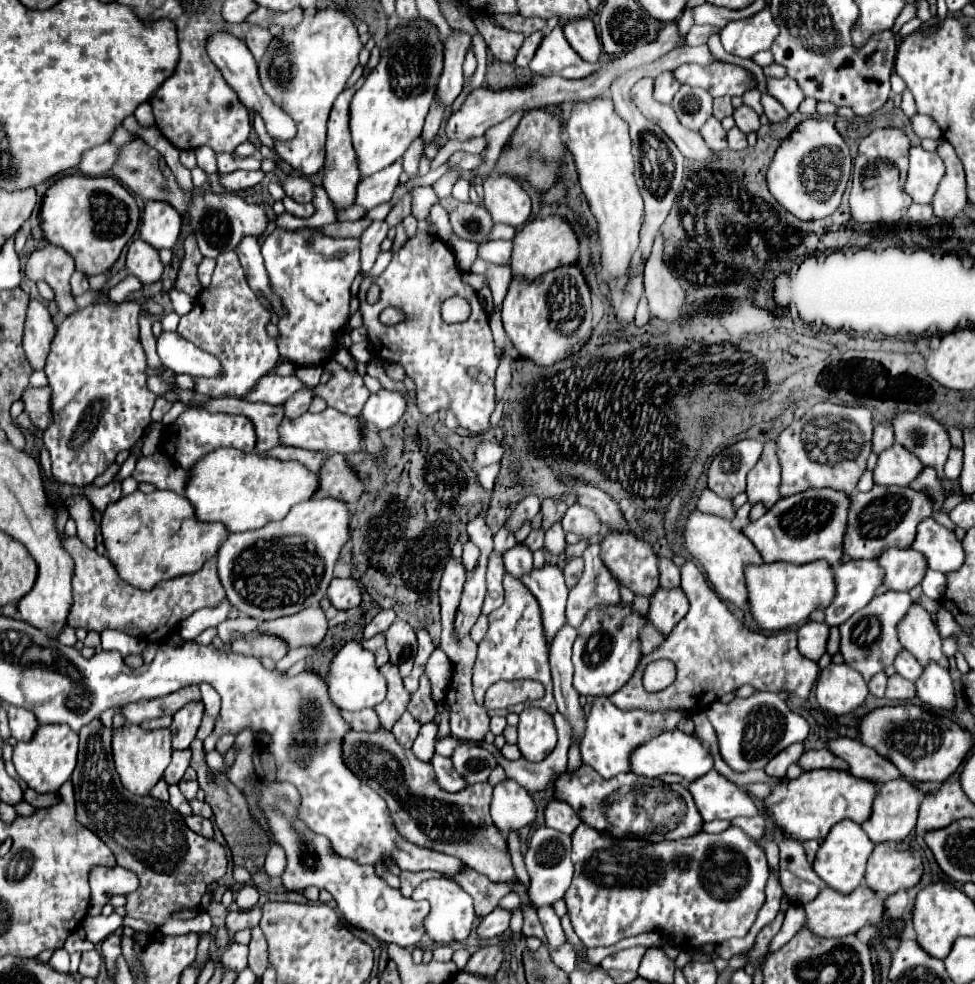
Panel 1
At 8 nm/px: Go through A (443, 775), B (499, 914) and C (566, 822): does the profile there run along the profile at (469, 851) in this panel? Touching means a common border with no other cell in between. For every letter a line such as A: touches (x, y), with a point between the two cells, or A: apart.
A: touches (440, 786)
B: apart
C: apart

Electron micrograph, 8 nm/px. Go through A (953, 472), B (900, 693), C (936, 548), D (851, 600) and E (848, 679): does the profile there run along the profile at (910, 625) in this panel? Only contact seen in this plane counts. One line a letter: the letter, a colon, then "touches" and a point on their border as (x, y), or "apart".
A: apart
B: apart
C: apart
D: apart
E: apart

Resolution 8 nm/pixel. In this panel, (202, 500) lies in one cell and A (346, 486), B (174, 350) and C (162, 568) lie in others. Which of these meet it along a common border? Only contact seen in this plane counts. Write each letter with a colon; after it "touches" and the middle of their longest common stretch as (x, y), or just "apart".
A: touches (315, 487)
B: apart
C: touches (204, 521)

